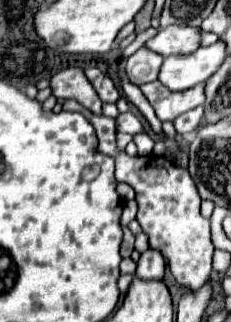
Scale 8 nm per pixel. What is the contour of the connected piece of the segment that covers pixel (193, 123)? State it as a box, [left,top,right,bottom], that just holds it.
[173,107,203,135]

